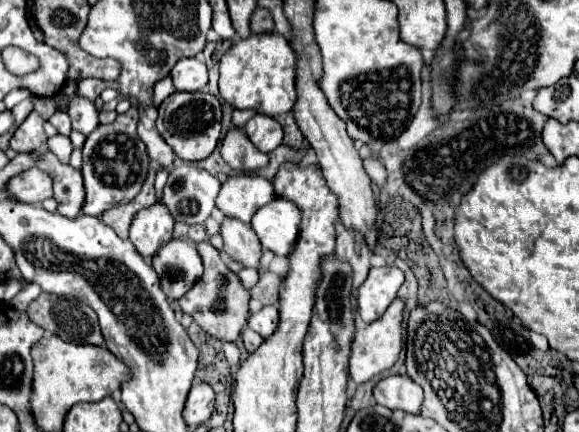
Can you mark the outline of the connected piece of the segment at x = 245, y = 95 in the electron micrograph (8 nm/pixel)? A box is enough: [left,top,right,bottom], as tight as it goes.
[220,34,296,116]

